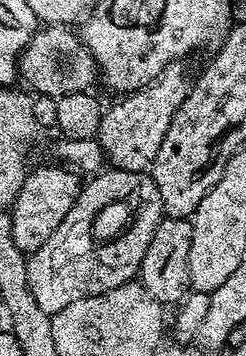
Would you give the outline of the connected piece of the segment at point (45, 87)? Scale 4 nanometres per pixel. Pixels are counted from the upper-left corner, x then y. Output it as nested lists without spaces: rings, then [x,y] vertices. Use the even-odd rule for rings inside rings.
[[[42,26],[35,31],[18,58],[18,76],[26,79],[25,87],[31,93],[55,98],[91,91],[95,87],[94,80],[96,84],[99,79],[98,66],[83,44],[81,35],[66,26]]]

